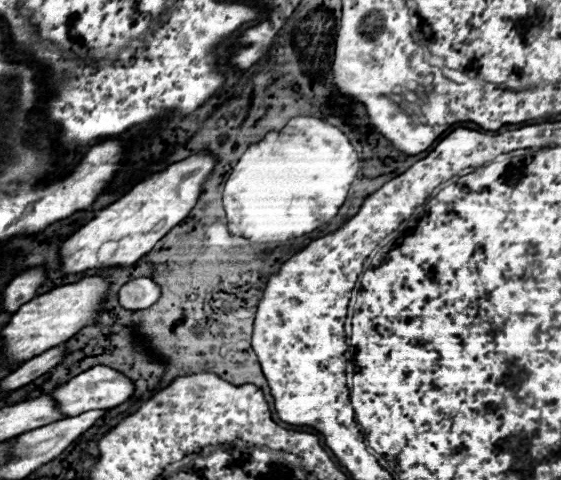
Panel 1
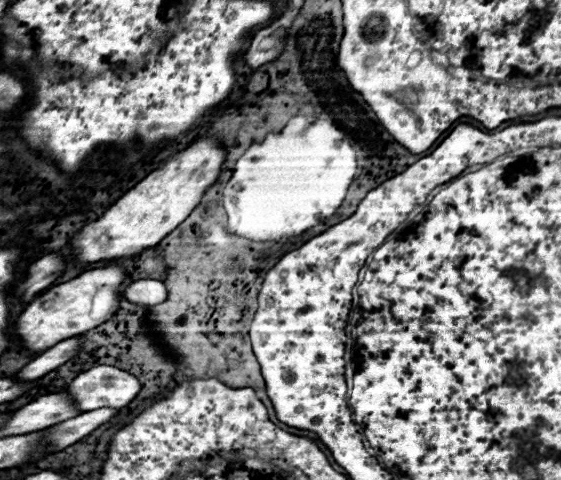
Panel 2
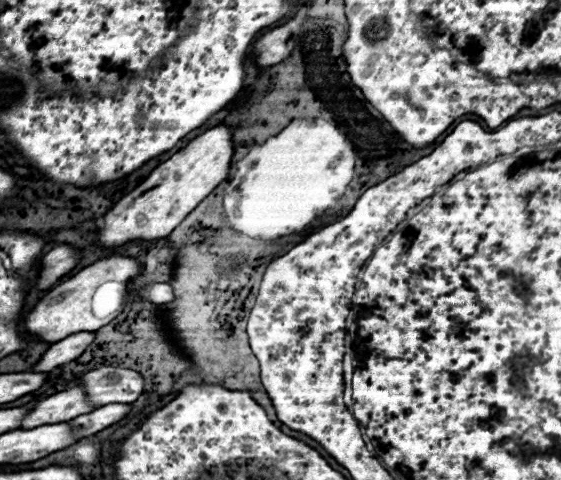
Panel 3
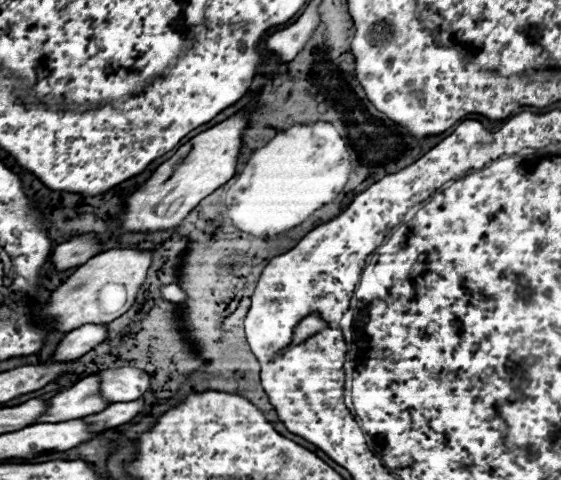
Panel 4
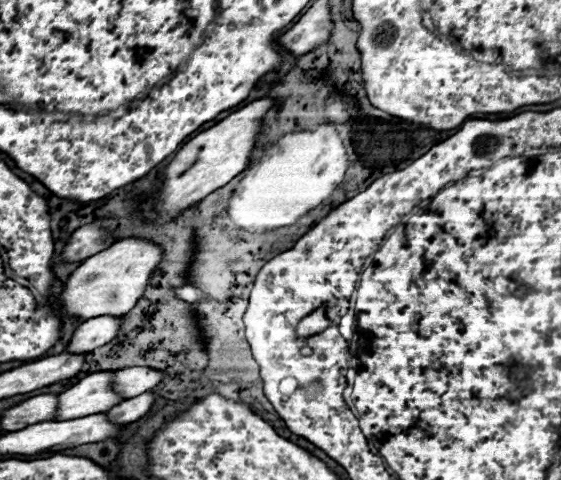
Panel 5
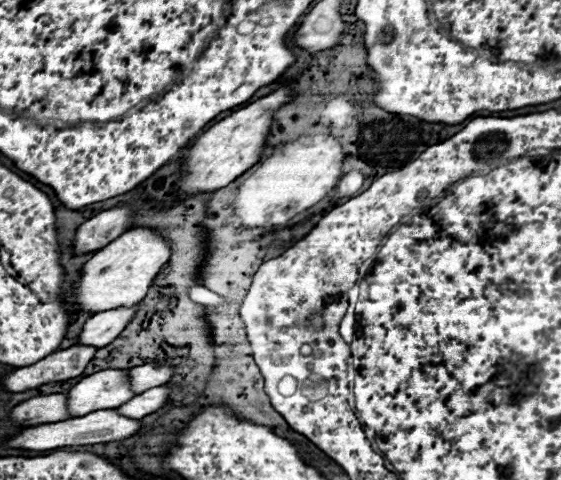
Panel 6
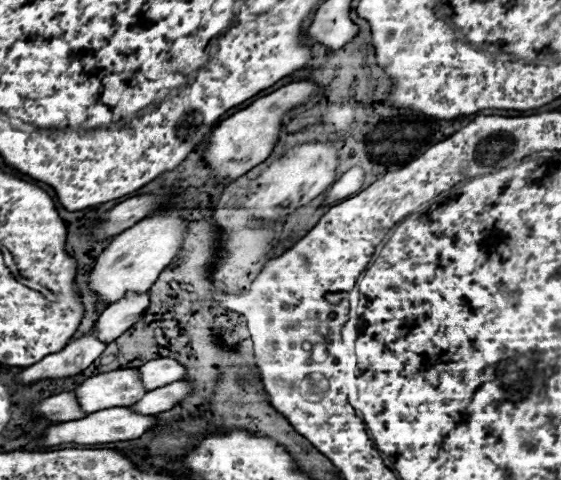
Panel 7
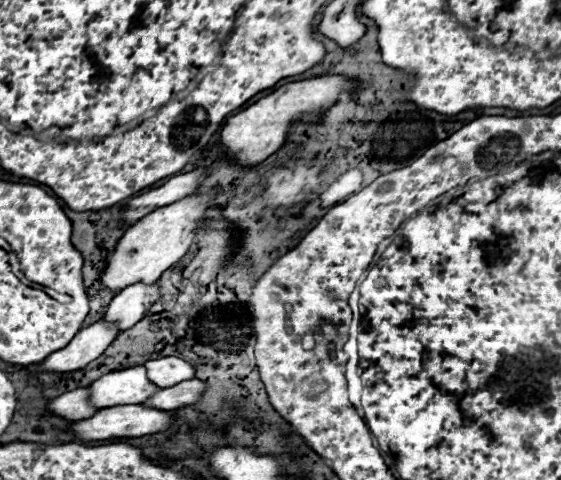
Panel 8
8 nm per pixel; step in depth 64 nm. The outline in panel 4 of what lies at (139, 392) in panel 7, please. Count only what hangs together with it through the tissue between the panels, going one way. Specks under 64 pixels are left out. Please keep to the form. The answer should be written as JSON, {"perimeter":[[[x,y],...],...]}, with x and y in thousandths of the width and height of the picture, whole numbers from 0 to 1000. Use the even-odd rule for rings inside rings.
{"perimeter":[[[157,783],[139,792],[128,808],[100,821],[89,850],[64,879],[118,879],[121,871],[150,871],[193,850],[196,838],[178,821],[178,788]]]}

